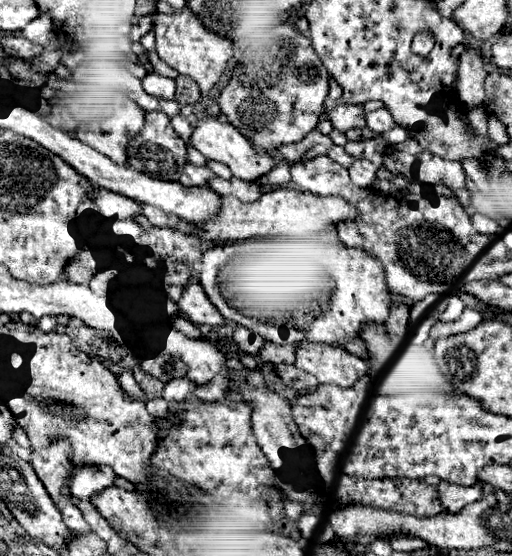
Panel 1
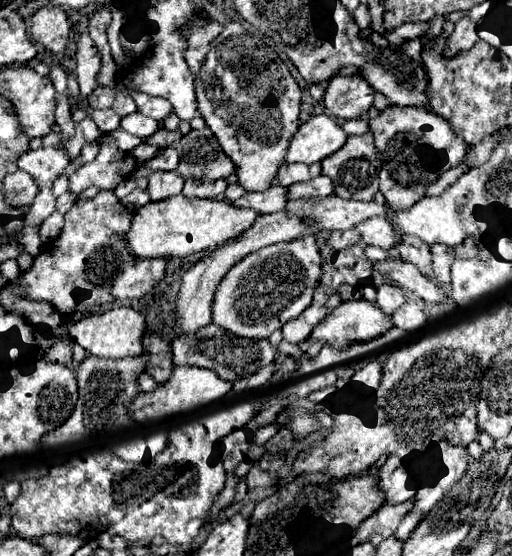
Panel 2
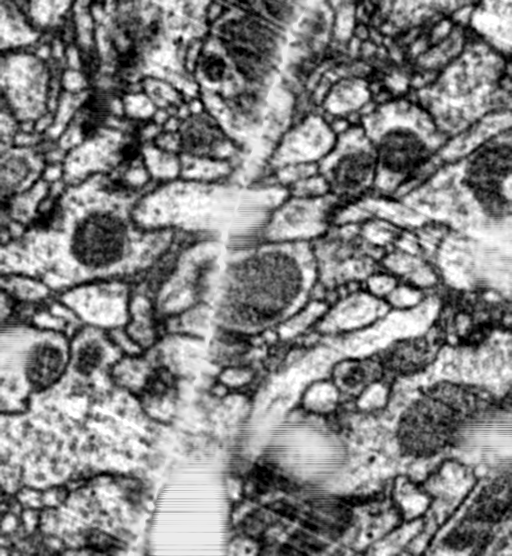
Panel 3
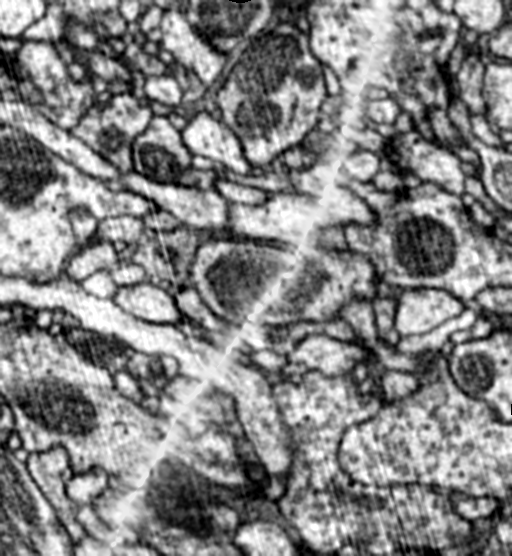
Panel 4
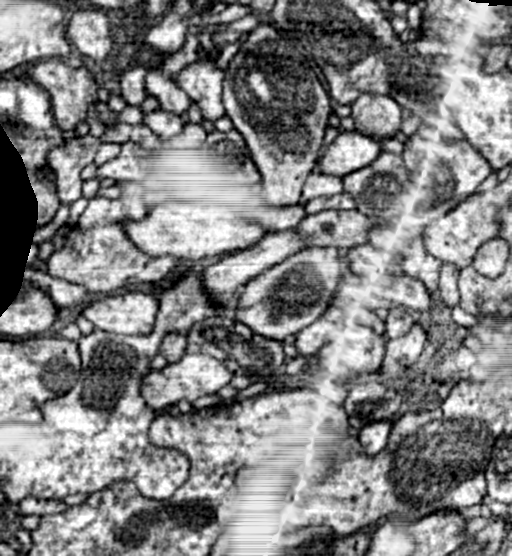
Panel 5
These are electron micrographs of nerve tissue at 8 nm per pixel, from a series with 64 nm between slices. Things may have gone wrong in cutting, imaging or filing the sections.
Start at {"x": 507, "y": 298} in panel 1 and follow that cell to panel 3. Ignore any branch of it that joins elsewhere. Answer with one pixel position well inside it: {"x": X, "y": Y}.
{"x": 30, "y": 291}

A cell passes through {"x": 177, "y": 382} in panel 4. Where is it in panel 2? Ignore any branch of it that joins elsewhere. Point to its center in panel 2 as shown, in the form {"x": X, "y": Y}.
{"x": 99, "y": 491}

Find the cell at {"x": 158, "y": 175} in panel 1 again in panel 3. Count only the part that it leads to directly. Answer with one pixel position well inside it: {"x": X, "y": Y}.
{"x": 348, "y": 169}

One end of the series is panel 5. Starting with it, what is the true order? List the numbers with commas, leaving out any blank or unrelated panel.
5, 2, 3, 4, 1

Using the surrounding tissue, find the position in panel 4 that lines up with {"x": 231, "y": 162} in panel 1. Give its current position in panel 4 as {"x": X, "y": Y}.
{"x": 229, "y": 163}

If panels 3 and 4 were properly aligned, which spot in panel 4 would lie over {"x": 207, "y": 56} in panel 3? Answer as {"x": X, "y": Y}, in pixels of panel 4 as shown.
{"x": 314, "y": 71}

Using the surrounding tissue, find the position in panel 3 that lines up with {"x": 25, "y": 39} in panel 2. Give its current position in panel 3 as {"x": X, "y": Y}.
{"x": 25, "y": 24}

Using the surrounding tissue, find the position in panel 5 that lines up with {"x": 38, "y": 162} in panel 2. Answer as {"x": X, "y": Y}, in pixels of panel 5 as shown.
{"x": 63, "y": 153}

